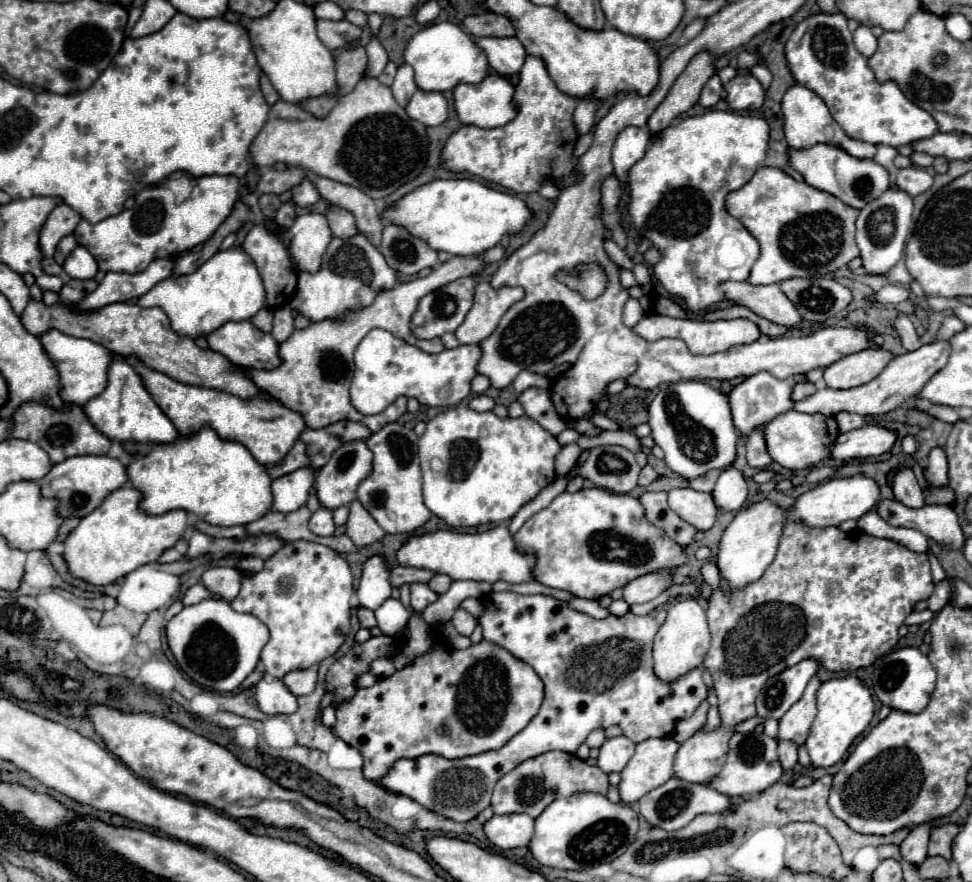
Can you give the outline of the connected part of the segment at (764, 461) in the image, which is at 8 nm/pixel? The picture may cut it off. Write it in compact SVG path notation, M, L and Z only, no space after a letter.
M766 424L758 426L750 436L748 436L748 442L746 442L746 460L752 468L758 468L758 470L764 470L772 458L768 454L768 448L766 448L766 440L764 440L764 430Z

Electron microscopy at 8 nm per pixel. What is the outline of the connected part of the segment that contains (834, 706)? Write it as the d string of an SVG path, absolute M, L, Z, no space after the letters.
M856 676L832 678L832 680L824 682L816 692L816 700L818 700L818 714L812 722L812 730L806 740L806 748L808 748L814 768L818 768L818 766L828 768L828 766L834 766L836 762L840 762L844 758L844 754L848 752L850 744L854 742L854 738L860 736L868 728L868 724L874 716L874 700L872 700L872 694L866 688L866 684L862 680L858 680Z

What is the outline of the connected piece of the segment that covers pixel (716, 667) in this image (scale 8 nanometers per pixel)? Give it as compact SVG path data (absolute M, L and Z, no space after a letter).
M788 522L784 526L776 558L758 582L752 582L736 592L730 592L724 580L720 584L720 590L714 590L708 600L706 614L712 642L704 658L704 668L708 668L716 680L714 690L724 726L714 732L700 730L682 742L674 760L674 776L686 782L708 782L722 770L734 726L756 716L754 700L770 676L776 676L806 658L818 660L822 668L830 672L868 668L896 646L900 640L898 628L904 618L920 600L928 600L934 590L928 554L912 552L894 540L876 538L862 530L842 532L834 526L808 528L800 522Z

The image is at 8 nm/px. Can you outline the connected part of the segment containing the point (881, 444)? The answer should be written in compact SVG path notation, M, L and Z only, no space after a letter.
M862 426L858 430L838 434L834 444L830 446L832 460L880 456L890 452L896 440L898 440L896 430L888 430L884 426Z

